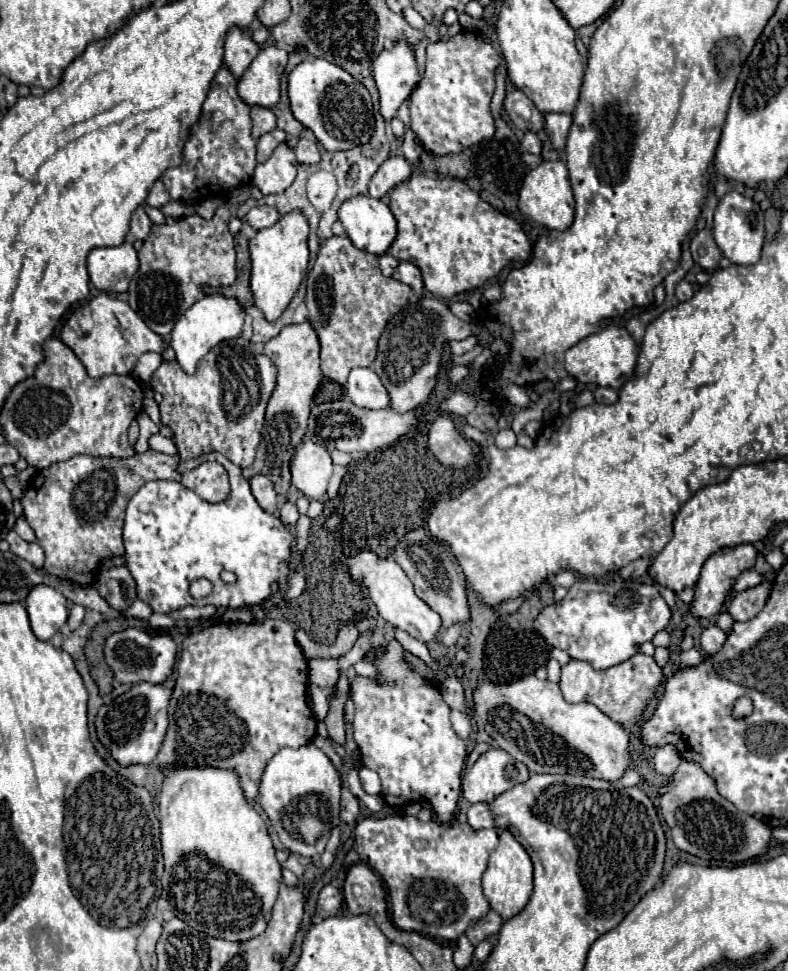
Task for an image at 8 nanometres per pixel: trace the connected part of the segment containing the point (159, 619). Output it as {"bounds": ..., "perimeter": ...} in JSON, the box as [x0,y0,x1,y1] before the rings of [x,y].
{"bounds":[148,614,174,628],"perimeter":[[[152,614],[150,618],[148,618],[148,624],[152,626],[152,628],[172,628],[174,626],[174,620],[168,616],[168,614]]]}

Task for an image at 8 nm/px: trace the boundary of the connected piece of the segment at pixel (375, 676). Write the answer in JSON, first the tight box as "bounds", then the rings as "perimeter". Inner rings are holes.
{"bounds":[354,660,380,680],"perimeter":[[[366,660],[356,662],[356,664],[354,664],[354,668],[356,668],[356,674],[360,674],[360,676],[368,676],[368,678],[372,678],[372,680],[380,680],[380,674],[378,674],[376,666],[368,664]]]}

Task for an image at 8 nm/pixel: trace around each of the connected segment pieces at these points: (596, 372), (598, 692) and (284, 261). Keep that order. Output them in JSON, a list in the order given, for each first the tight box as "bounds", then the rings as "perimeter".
[{"bounds":[564,326,638,390],"perimeter":[[[608,326],[608,328],[604,328],[596,334],[580,340],[578,344],[574,344],[566,352],[564,368],[576,382],[596,384],[596,386],[606,386],[606,388],[620,390],[624,386],[624,382],[634,372],[636,356],[638,356],[638,350],[636,350],[636,344],[634,344],[632,336],[620,326]]]},{"bounds":[560,652,664,730],"perimeter":[[[642,652],[608,670],[594,670],[590,662],[572,660],[566,666],[562,666],[560,678],[560,690],[566,702],[592,702],[614,722],[622,724],[626,730],[630,730],[644,718],[650,702],[656,698],[662,686],[664,686],[662,668],[654,662],[652,656],[646,656]]]},{"bounds":[250,210,308,320],"perimeter":[[[292,210],[292,214],[284,214],[272,228],[258,230],[256,236],[250,240],[250,258],[252,258],[252,276],[250,288],[256,300],[256,306],[264,312],[268,320],[276,320],[286,306],[290,304],[292,296],[298,292],[298,286],[308,268],[308,220],[304,218],[302,210]]]}]

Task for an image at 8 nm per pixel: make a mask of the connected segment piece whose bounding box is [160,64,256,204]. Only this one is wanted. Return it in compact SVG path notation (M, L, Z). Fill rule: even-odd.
M224 64L216 78L212 80L212 88L208 92L208 98L202 108L202 116L198 120L198 138L192 134L188 138L188 152L182 152L182 164L176 168L168 168L160 180L168 188L172 200L180 202L202 202L204 198L216 198L224 196L226 192L238 188L246 182L246 178L252 178L254 166L256 166L256 142L252 142L250 136L250 108L238 98L236 94L236 78L232 76L230 68ZM214 110L220 110L226 114L226 122L216 130L216 134L210 128L210 114Z

